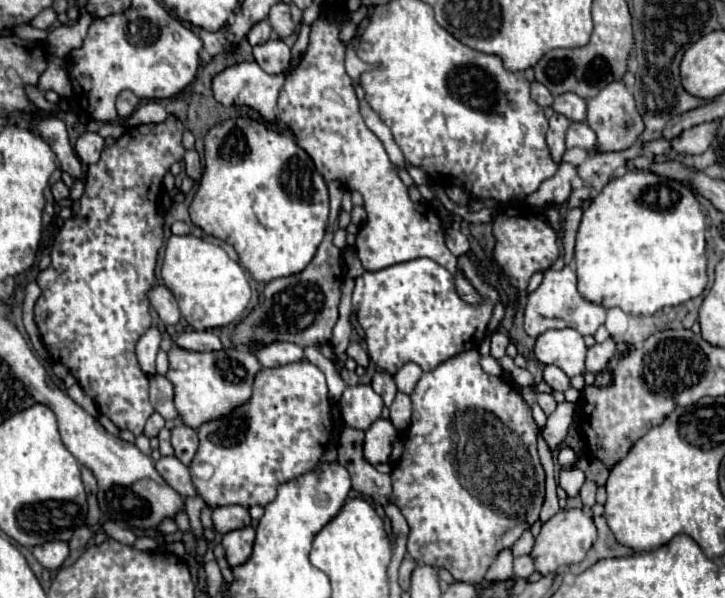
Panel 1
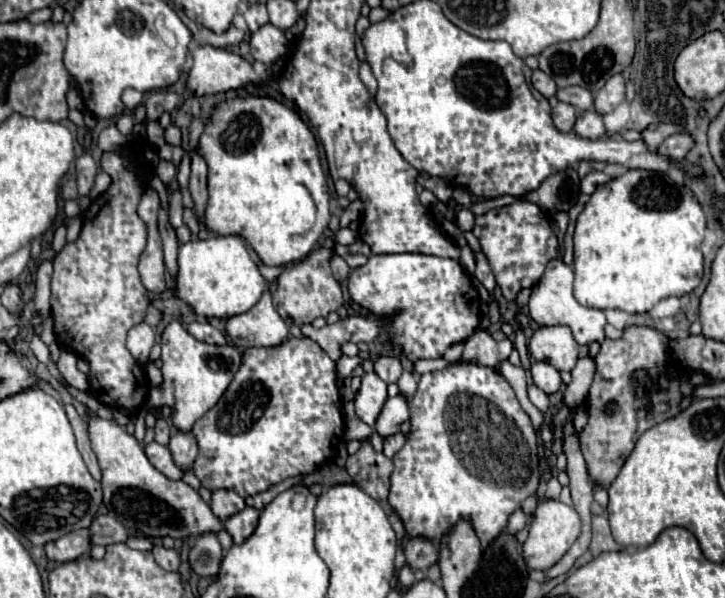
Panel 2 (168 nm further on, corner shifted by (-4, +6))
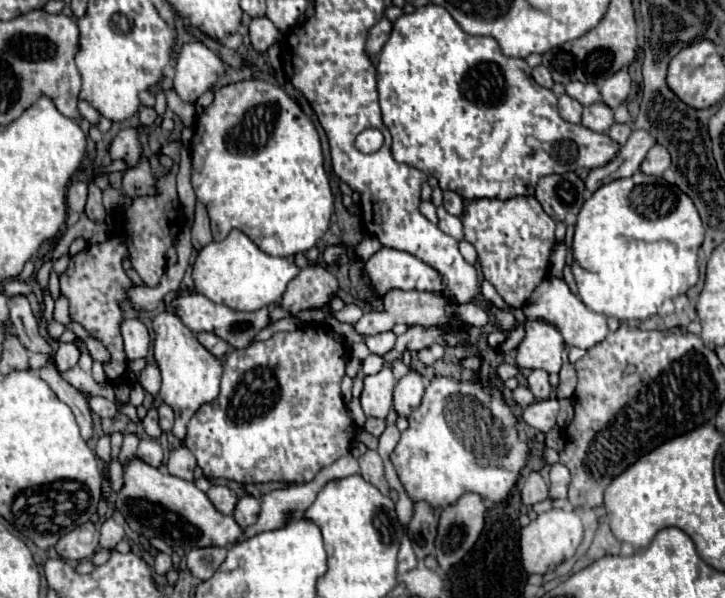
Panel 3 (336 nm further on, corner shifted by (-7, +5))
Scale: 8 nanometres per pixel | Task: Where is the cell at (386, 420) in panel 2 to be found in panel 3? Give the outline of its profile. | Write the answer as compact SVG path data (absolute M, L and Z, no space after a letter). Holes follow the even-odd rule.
M410 370L406 376L402 376L394 390L394 408L400 416L410 416L414 408L418 408L420 400L424 396L424 378L420 372Z

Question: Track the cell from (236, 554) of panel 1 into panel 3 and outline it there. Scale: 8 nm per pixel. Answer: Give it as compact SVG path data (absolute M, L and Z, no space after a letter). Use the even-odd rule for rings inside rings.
M242 496L234 508L234 520L246 528L258 520L260 514L260 500L254 496Z

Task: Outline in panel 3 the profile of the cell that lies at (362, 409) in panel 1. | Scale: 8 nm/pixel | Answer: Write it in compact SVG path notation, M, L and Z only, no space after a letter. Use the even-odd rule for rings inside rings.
M382 368L374 376L364 378L364 392L362 392L362 408L366 416L386 418L392 408L394 396L394 376L390 368Z

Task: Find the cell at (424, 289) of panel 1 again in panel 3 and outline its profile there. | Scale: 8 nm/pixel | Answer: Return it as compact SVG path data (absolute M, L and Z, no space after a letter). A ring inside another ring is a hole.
M382 248L366 262L366 274L372 290L384 296L392 288L400 290L438 290L444 292L440 274L408 252Z

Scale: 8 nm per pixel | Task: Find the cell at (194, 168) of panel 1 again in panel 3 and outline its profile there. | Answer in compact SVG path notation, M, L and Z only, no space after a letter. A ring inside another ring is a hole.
M196 202L196 220L194 220L194 226L192 226L192 246L196 250L202 250L210 242L212 242L212 232L210 232L206 208L200 202Z

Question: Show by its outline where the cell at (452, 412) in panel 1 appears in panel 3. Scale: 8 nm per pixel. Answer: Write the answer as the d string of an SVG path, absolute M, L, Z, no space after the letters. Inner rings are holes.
M442 376L428 384L422 404L408 416L410 426L390 454L412 500L426 498L436 510L442 510L462 490L474 490L490 502L508 498L518 472L526 464L528 444L520 440L514 428L516 418L510 406L504 404L502 394L494 388L486 390L488 386L490 380L466 384Z

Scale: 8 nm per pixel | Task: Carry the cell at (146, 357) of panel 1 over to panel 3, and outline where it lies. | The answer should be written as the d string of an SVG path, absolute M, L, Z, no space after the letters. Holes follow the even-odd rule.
M124 320L120 324L120 332L124 338L124 352L128 356L128 360L136 360L136 358L144 358L148 354L148 346L150 346L150 336L146 326L138 320Z

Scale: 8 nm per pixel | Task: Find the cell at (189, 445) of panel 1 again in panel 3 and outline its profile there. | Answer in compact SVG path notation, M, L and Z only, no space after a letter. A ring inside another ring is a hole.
M180 446L176 450L170 452L168 464L166 464L168 472L172 476L178 476L182 480L192 482L194 480L194 468L196 468L196 458L194 454L190 454L190 450L186 446Z

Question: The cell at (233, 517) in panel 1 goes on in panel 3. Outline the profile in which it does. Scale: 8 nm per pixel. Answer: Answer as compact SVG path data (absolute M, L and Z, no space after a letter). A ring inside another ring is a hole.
M210 486L210 490L206 492L206 496L216 506L216 510L222 512L222 514L232 514L234 506L238 502L236 492L230 490L230 488L226 488L226 486Z

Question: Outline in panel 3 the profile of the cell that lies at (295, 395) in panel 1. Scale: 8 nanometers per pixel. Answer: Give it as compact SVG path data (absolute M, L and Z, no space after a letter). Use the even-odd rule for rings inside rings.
M306 324L292 332L276 332L266 342L234 350L224 362L220 394L194 412L184 446L196 456L206 476L228 478L238 484L284 482L288 486L314 480L324 466L346 456L354 440L354 424L340 390L348 358L348 346L332 338L324 324Z

